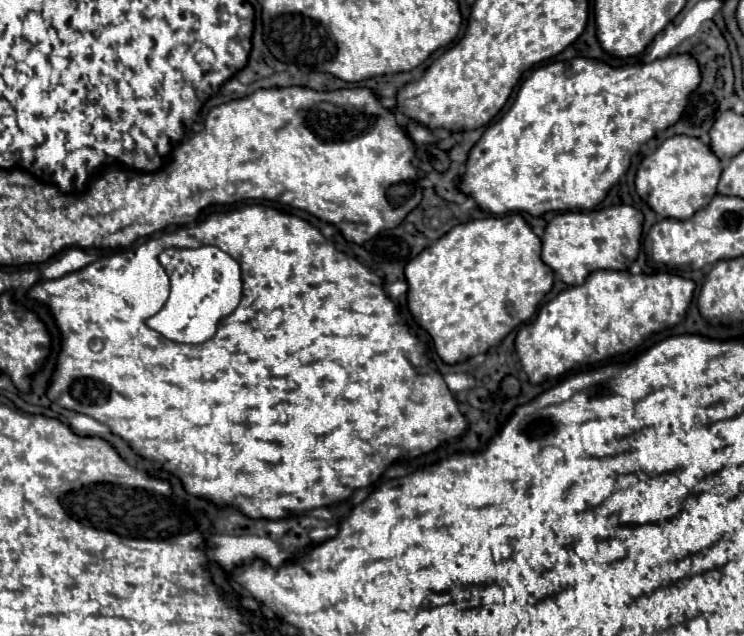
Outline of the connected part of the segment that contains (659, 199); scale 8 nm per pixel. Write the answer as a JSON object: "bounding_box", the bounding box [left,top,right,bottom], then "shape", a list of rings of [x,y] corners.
{"bounding_box":[637,136,721,220],"shape":[[[671,136],[651,156],[643,158],[637,170],[637,194],[659,214],[675,220],[687,220],[693,212],[705,208],[717,194],[717,180],[721,178],[721,160],[699,138]]]}

